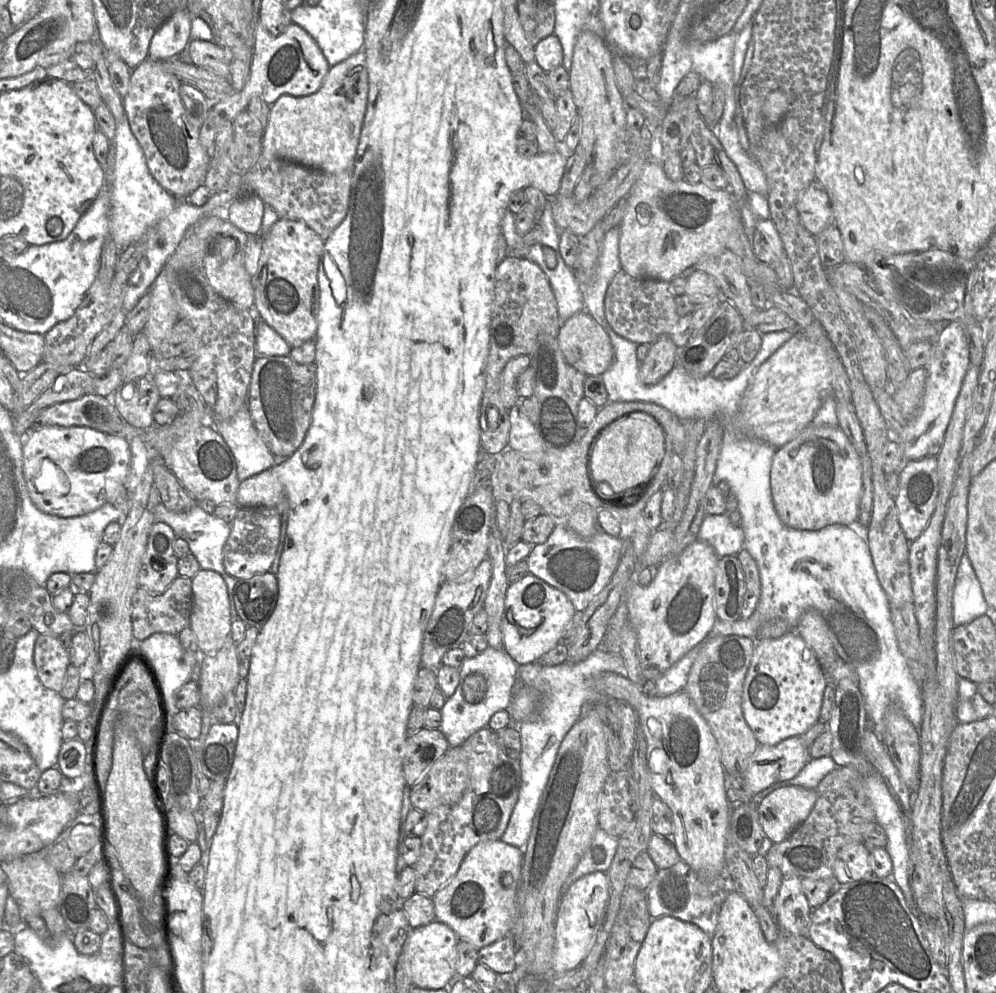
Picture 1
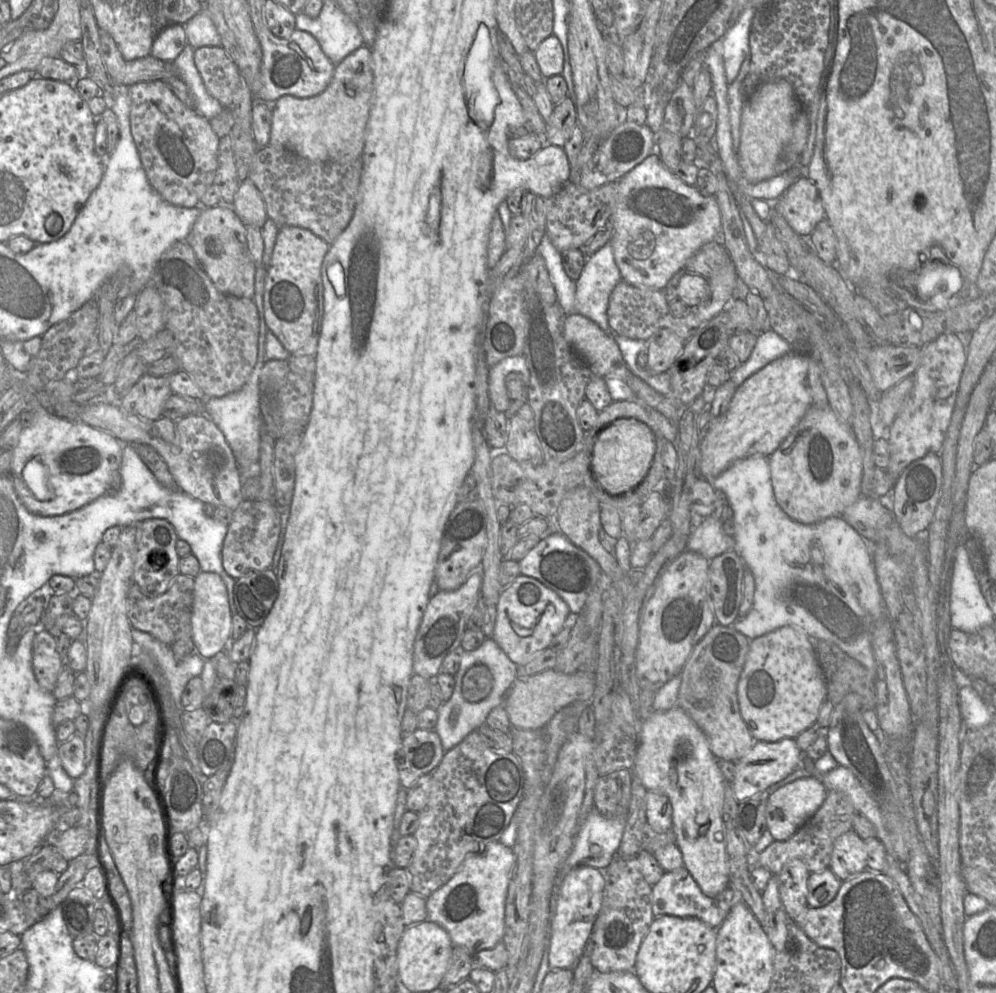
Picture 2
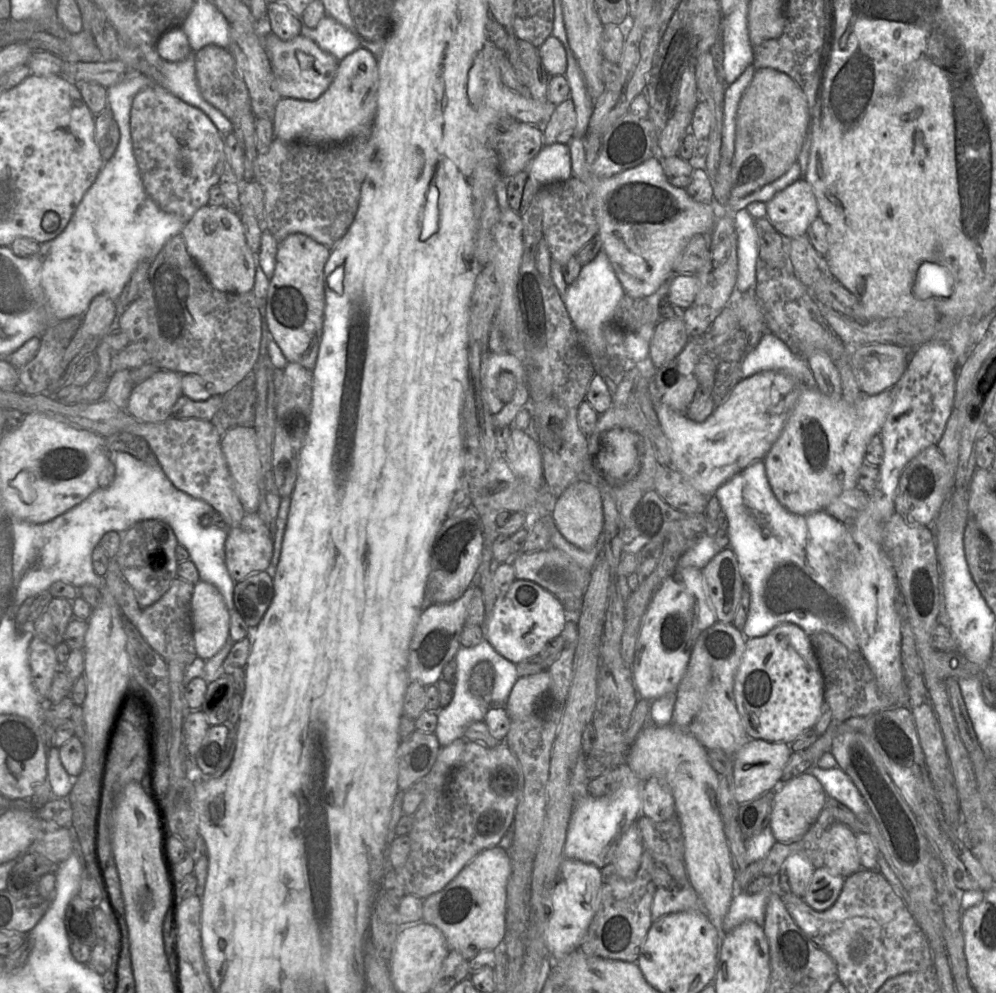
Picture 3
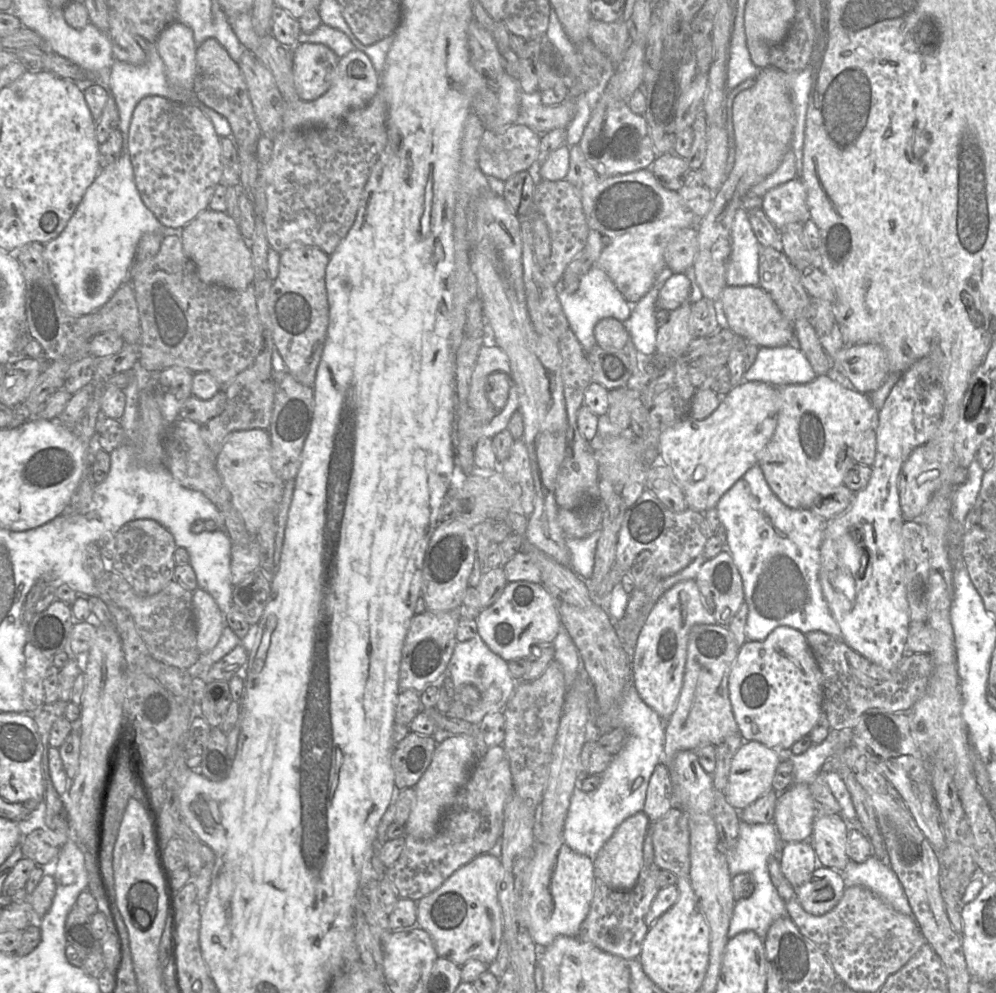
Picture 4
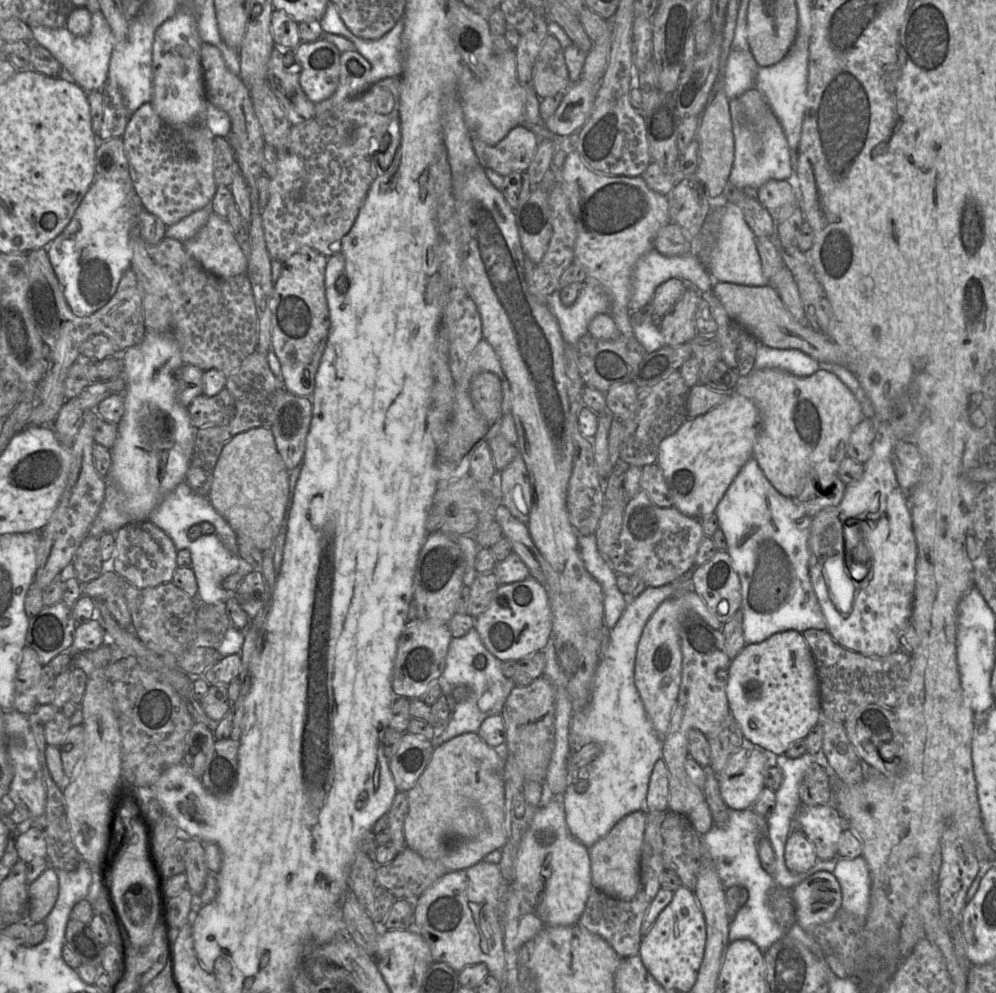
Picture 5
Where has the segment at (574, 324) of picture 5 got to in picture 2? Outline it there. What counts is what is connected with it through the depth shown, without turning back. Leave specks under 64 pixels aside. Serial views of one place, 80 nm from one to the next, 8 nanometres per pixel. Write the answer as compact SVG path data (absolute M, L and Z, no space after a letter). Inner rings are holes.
M608 242L586 258L580 278L576 281L575 312L589 318L610 335L608 302L611 292L621 280L612 246Z

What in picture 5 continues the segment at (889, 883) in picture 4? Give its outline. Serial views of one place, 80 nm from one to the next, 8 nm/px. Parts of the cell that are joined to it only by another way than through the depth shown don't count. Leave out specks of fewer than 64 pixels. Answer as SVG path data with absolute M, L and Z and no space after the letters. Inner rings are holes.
M838 858L832 874L839 882L841 910L858 917L866 917L870 907L871 876L865 859Z

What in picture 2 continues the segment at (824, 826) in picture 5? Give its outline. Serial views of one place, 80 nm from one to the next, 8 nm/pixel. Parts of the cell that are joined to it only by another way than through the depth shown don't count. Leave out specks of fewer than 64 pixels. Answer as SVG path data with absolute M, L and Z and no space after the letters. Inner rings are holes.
M848 831L835 841L829 868L841 881L867 869L865 844L855 831Z

